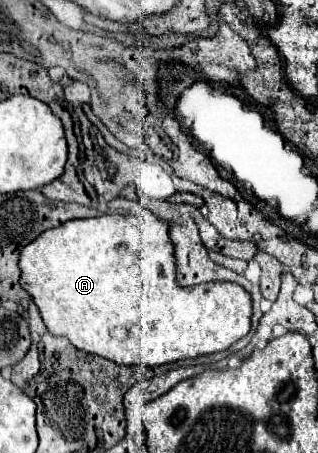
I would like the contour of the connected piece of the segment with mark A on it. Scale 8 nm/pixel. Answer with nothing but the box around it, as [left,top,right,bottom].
[20,212,252,366]

